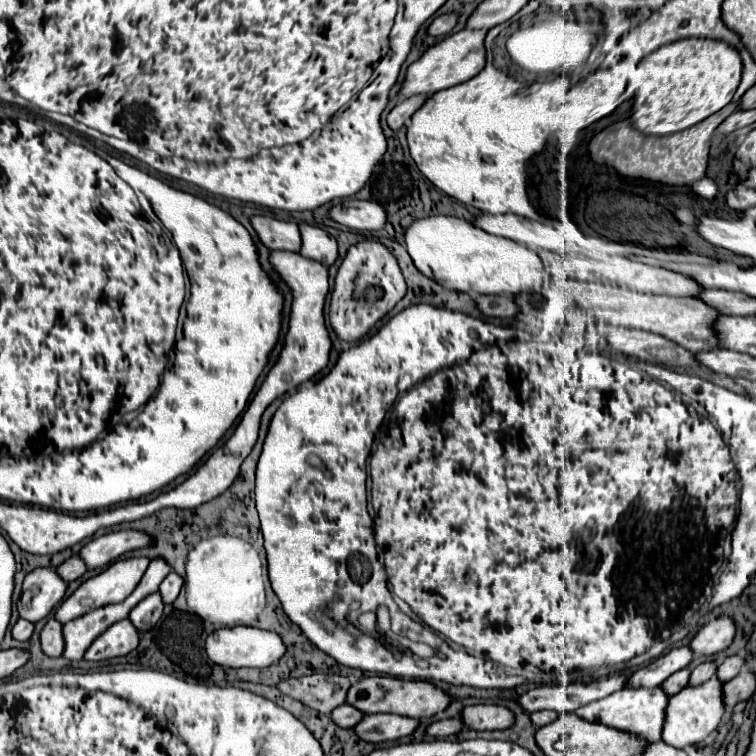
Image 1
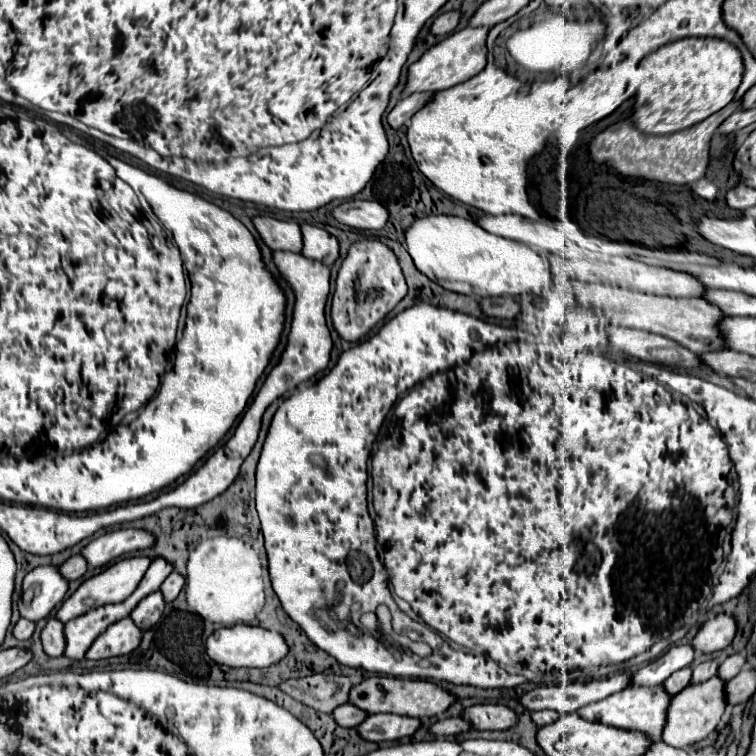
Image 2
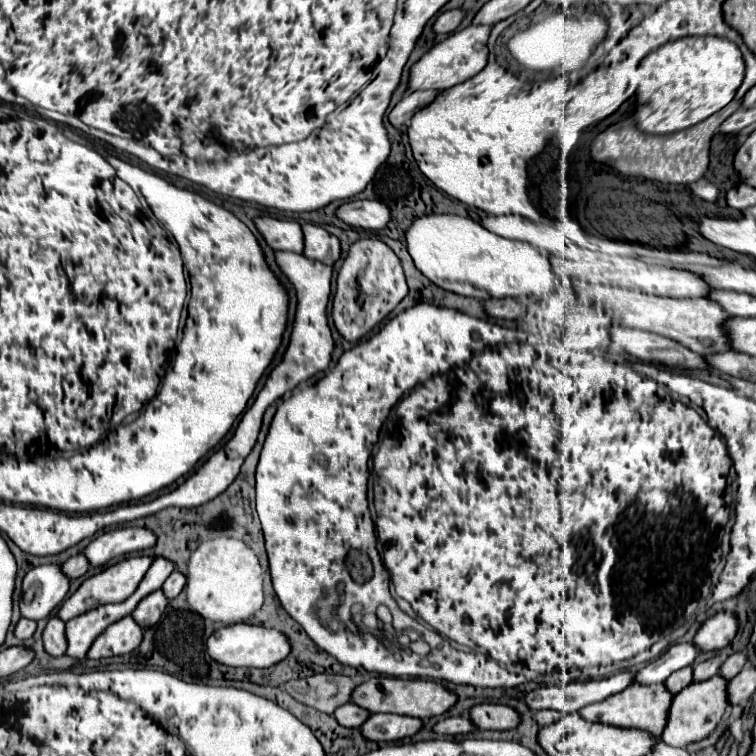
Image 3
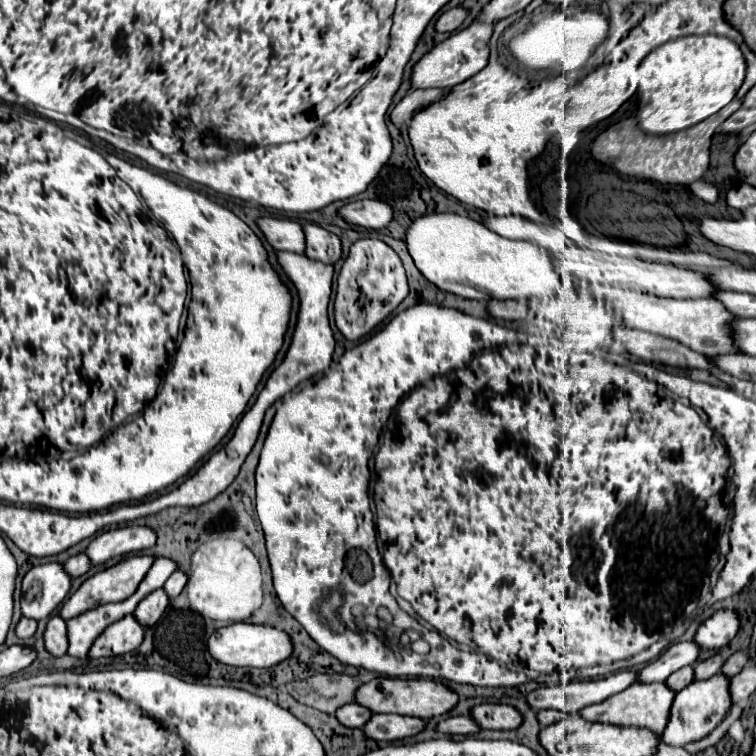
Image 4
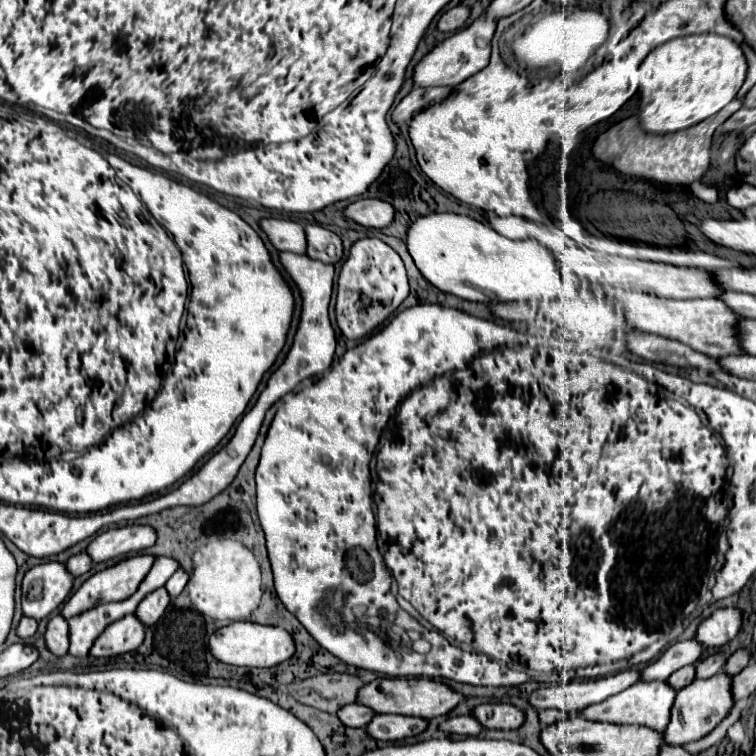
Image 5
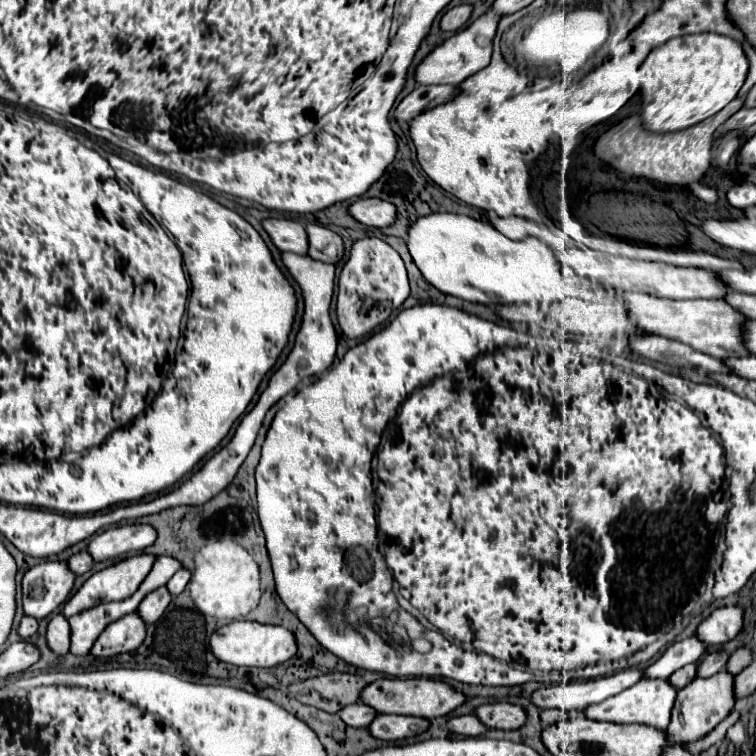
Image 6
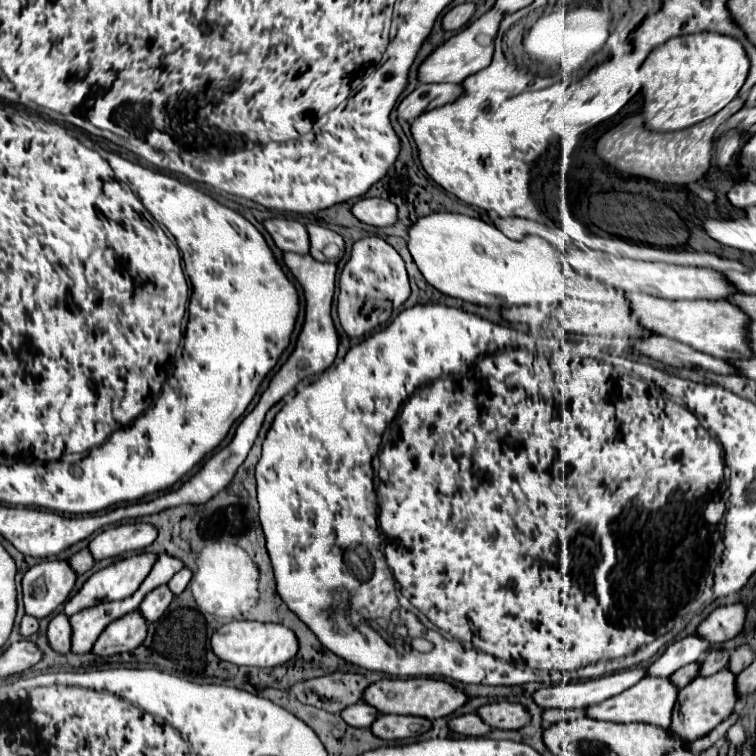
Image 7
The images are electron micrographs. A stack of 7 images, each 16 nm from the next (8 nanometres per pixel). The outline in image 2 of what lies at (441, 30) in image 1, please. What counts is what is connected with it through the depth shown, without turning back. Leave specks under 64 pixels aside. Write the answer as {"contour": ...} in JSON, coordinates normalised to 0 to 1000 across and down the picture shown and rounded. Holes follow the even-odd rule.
{"contour":[[[590,16],[590,19],[582,19],[582,21],[571,29],[569,42],[571,42],[574,48],[595,45],[595,42],[603,37],[606,26],[608,26],[608,16]]]}

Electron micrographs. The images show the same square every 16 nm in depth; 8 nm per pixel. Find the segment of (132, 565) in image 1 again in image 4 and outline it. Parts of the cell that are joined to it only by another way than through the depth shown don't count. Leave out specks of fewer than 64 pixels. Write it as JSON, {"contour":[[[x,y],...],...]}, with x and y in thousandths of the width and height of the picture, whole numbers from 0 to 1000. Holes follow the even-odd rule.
{"contour":[[[175,735],[175,738],[164,738],[164,741],[159,741],[156,746],[140,751],[140,754],[124,759],[124,762],[119,762],[119,765],[103,778],[103,783],[98,783],[98,786],[82,799],[77,815],[79,815],[82,820],[93,820],[93,817],[103,815],[103,812],[108,812],[108,810],[116,810],[116,807],[132,802],[132,799],[167,794],[169,788],[175,788],[175,786],[180,783],[183,772],[185,772],[188,765],[193,762],[193,757],[196,757],[196,751],[201,749],[201,743],[204,743],[201,735]]]}

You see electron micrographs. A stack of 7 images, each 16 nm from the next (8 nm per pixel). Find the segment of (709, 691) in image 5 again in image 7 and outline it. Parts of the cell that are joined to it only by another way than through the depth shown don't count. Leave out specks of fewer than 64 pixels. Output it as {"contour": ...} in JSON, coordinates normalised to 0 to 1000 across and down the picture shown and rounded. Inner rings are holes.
{"contour":[[[963,884],[937,897],[923,894],[921,899],[915,899],[915,905],[905,907],[897,915],[897,926],[894,926],[894,937],[889,939],[889,958],[884,960],[884,968],[889,968],[894,979],[905,979],[905,984],[918,981],[934,974],[939,966],[944,966],[958,950],[963,950],[974,929],[976,929],[976,918],[971,915],[971,892]]]}

